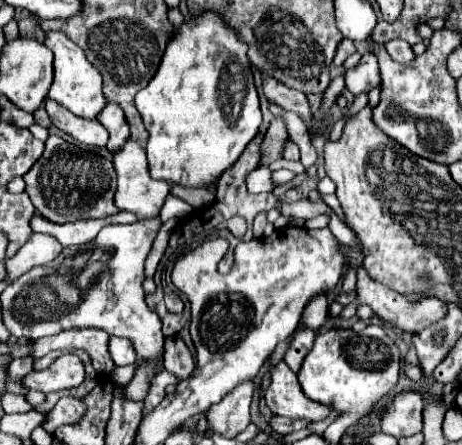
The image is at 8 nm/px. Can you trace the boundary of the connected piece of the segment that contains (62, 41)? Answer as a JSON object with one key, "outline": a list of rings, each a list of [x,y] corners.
{"outline":[[[50,31],[46,35],[46,47],[54,53],[54,83],[48,97],[78,117],[96,119],[98,111],[102,111],[102,107],[106,107],[108,103],[102,93],[102,75],[98,73],[98,69],[86,59],[84,51],[60,31]]]}

